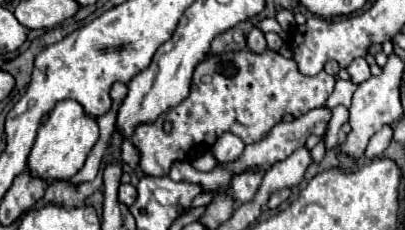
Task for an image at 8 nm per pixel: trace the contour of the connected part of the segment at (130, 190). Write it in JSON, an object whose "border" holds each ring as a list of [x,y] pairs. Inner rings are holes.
{"border":[[[123,183],[123,185],[119,187],[119,199],[121,199],[127,207],[131,207],[131,205],[135,203],[135,193],[137,193],[137,189],[135,189],[131,183]]]}

